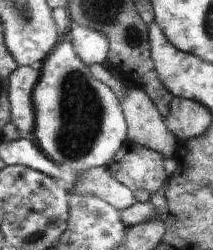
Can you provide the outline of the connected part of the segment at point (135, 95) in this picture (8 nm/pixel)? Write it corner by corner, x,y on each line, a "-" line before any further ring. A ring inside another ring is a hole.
127,88
127,95
120,101
121,109
128,125
127,140
161,153
164,158
176,155
179,141
165,127
163,116
151,101
151,98
140,88

